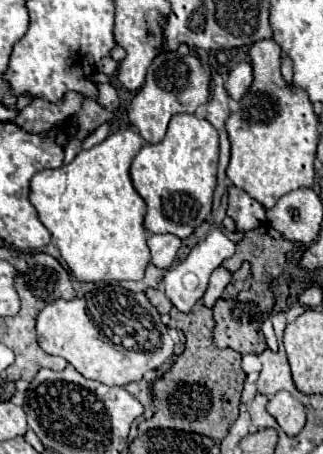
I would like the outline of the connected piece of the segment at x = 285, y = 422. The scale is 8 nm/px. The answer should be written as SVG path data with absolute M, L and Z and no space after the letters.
M279 391L277 395L273 395L267 403L267 411L275 417L281 429L289 433L289 437L297 435L305 427L305 407L287 391Z

